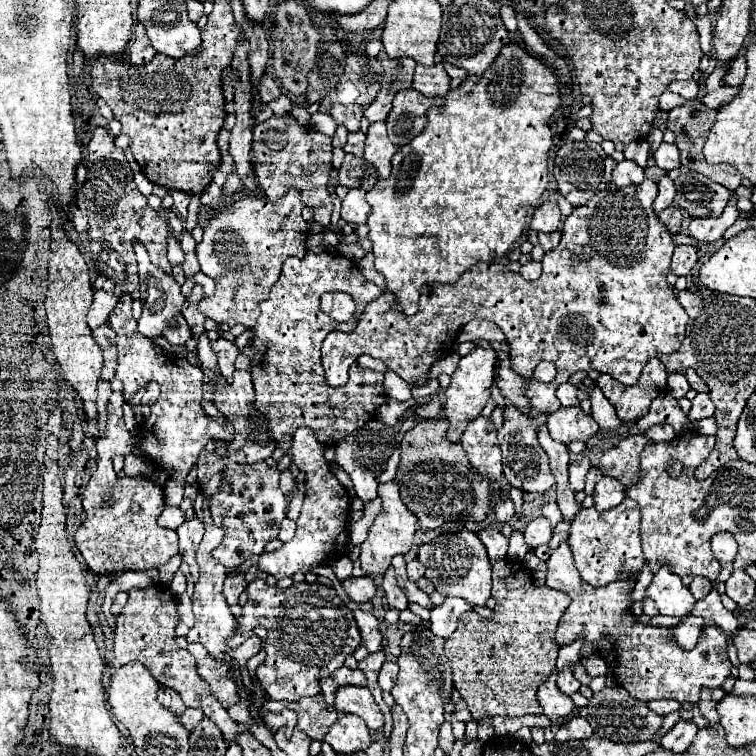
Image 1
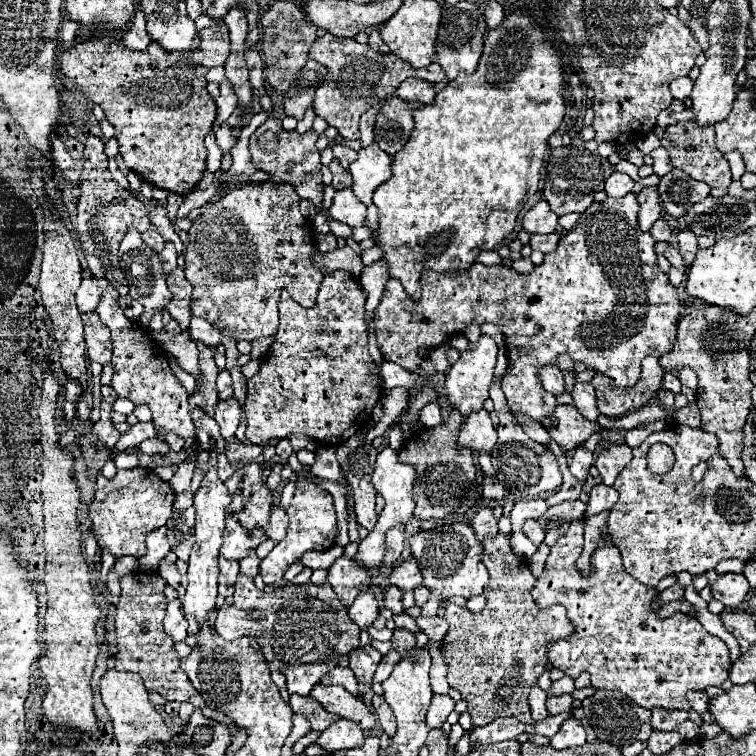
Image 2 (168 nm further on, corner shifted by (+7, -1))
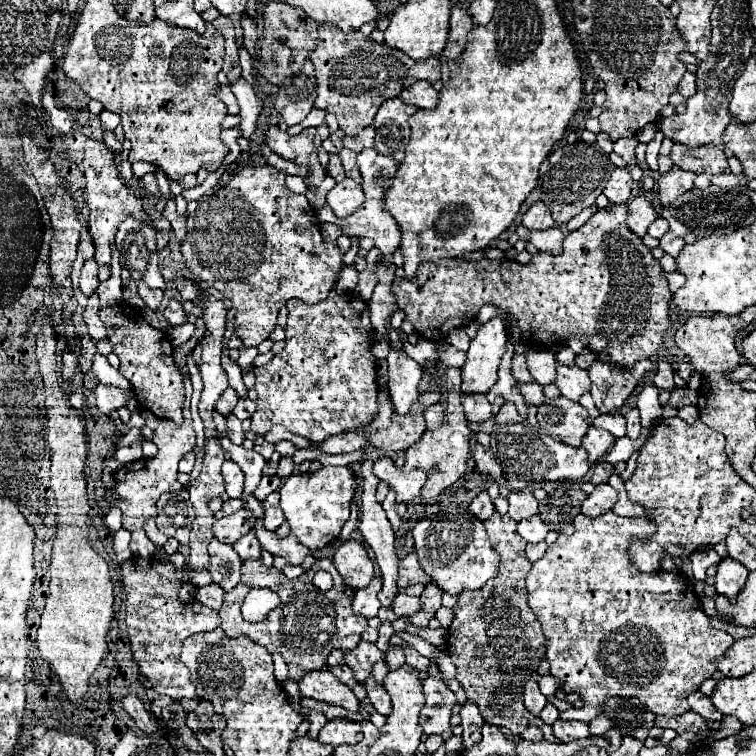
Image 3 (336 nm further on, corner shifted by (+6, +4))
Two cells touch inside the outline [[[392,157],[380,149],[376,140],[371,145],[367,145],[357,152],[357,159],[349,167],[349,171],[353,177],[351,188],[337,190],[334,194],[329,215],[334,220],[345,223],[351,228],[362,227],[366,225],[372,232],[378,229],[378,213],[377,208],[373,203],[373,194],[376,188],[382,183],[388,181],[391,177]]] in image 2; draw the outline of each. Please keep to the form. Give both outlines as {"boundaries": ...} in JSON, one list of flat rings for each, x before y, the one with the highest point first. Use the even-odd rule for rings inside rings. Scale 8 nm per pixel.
{"boundaries":[[[376,140,357,152,357,159,349,167,353,177,351,188,367,208,365,225,376,232,378,213,373,203,376,188,391,177,392,157,380,149]],[[352,188,337,190,334,194,329,215,334,220,345,223,351,228,365,225,367,208,362,200,355,195]]]}

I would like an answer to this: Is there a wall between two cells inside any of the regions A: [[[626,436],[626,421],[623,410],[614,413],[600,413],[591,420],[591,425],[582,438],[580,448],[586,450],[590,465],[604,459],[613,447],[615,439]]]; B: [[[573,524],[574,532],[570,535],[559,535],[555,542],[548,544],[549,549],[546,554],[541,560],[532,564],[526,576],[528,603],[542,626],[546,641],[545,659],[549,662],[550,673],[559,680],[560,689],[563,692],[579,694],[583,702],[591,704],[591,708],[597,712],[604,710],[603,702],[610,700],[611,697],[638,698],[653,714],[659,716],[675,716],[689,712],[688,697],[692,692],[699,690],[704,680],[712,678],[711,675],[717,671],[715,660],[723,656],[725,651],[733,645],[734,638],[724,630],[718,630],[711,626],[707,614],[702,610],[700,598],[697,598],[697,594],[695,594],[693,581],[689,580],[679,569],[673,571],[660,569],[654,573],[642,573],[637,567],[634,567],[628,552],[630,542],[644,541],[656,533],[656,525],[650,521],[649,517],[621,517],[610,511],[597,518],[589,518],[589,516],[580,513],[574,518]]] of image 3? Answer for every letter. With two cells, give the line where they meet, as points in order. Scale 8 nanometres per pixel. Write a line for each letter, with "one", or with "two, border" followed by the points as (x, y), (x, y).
A: two, border (591, 425), (606, 429), (615, 438)
B: one

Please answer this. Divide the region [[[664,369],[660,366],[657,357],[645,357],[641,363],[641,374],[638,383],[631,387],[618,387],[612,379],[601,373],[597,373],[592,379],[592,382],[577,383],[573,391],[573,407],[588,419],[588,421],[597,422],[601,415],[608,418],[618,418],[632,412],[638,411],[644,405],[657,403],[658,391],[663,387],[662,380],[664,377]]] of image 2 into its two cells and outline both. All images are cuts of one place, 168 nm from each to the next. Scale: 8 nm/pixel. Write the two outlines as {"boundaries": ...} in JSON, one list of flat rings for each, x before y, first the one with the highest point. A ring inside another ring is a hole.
{"boundaries":[[[651,356,642,361,640,379,631,387,618,387,612,379,596,372,592,386,595,389,598,410,605,417,618,418,636,412,644,405,657,403,664,374,658,358]],[[576,382,571,394,573,397,573,407,576,407,588,421,597,422,598,418,601,417,601,413,598,410,595,389,592,386,592,382]]]}

